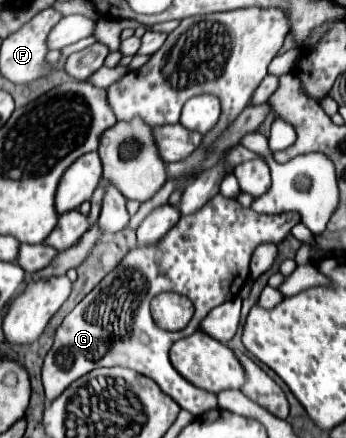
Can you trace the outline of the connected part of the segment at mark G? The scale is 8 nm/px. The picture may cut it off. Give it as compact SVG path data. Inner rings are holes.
M222 195L212 197L194 217L180 217L180 221L174 225L174 229L170 229L170 233L166 233L166 237L154 245L152 249L142 249L136 247L132 249L122 261L120 265L110 271L76 307L74 311L70 311L62 325L56 329L54 335L54 345L48 351L46 359L44 359L44 367L42 367L42 383L44 383L44 393L46 399L52 401L54 397L58 397L72 381L76 381L78 377L90 373L96 367L128 367L134 369L146 377L150 377L152 381L158 383L158 387L170 395L182 409L190 411L192 415L204 415L210 409L218 407L218 399L216 393L210 393L206 389L200 389L196 385L192 385L190 381L186 381L180 373L176 373L176 369L172 367L170 359L168 359L168 351L172 347L172 343L176 343L182 337L188 337L190 333L194 333L200 325L200 321L218 305L222 305L224 301L234 299L242 285L248 279L248 265L250 265L250 257L254 253L254 249L262 243L282 243L284 237L288 235L290 229L300 223L298 213L282 213L282 215L258 215L252 209L244 209L238 205L236 199L226 199ZM162 291L174 291L180 295L186 295L194 307L196 313L192 317L192 321L176 333L164 331L160 327L156 327L156 323L152 321L150 315L150 299Z

